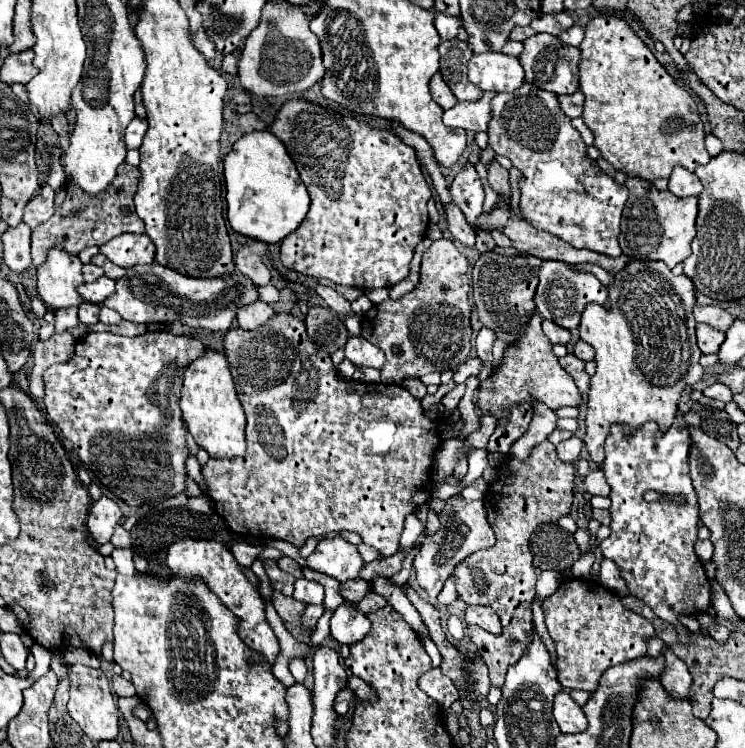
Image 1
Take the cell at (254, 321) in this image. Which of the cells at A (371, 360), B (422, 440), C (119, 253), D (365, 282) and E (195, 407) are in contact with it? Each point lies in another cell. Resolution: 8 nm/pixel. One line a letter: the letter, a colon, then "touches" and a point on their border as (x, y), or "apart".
A: apart
B: touches (257, 327)
C: apart
D: apart
E: apart

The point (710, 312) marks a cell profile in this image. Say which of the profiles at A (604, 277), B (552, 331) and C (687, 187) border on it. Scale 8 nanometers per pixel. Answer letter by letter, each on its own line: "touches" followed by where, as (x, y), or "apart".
A: apart
B: apart
C: apart

